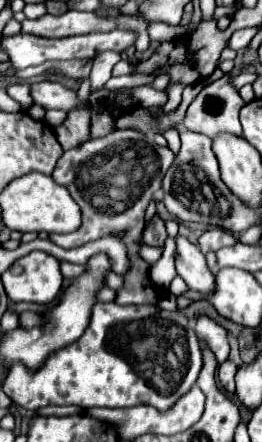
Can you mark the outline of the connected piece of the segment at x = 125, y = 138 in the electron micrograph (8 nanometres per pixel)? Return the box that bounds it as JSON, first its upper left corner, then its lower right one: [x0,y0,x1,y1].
[48,128,174,304]

